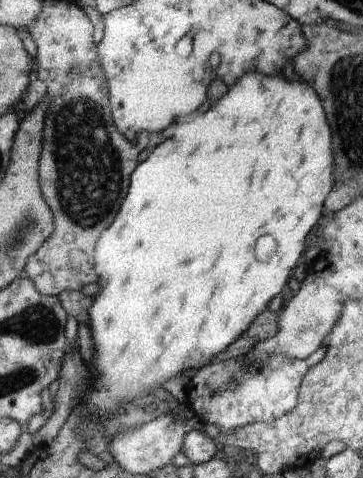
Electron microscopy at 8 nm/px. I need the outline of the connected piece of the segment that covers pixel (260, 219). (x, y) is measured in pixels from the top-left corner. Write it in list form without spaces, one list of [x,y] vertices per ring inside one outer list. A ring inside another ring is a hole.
[[[249,71],[227,90],[225,97],[219,99],[219,103],[215,103],[208,111],[204,113],[199,109],[183,116],[180,120],[173,119],[171,126],[173,136],[169,137],[169,125],[167,125],[163,131],[160,131],[161,145],[153,147],[147,153],[147,159],[137,164],[131,174],[131,187],[127,191],[127,199],[119,208],[119,215],[106,230],[103,230],[93,249],[93,261],[97,273],[95,283],[101,287],[101,291],[97,297],[92,297],[91,307],[87,309],[87,319],[89,319],[88,328],[90,333],[93,333],[92,341],[95,341],[93,343],[95,347],[89,361],[84,363],[90,374],[89,383],[84,388],[78,387],[78,394],[75,395],[78,398],[77,402],[85,405],[85,413],[89,413],[99,421],[105,421],[109,419],[109,415],[117,413],[123,401],[149,395],[156,386],[168,383],[172,378],[182,377],[181,375],[187,370],[200,370],[202,367],[207,367],[216,356],[227,351],[227,347],[249,329],[255,317],[267,309],[269,301],[277,293],[284,294],[281,289],[289,282],[293,274],[291,269],[297,265],[301,253],[305,251],[305,241],[309,231],[315,227],[315,223],[325,212],[323,201],[333,191],[335,185],[335,175],[333,175],[335,157],[333,157],[333,145],[329,135],[329,123],[323,113],[323,103],[317,91],[301,79],[287,81],[283,75],[271,77],[259,71]],[[261,235],[271,235],[277,241],[277,249],[269,257],[269,261],[259,261],[253,255],[253,245]]]

